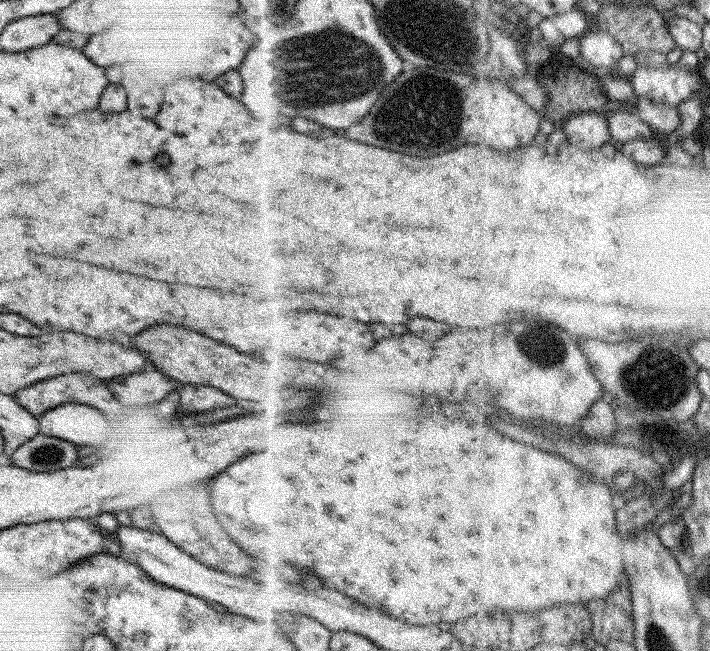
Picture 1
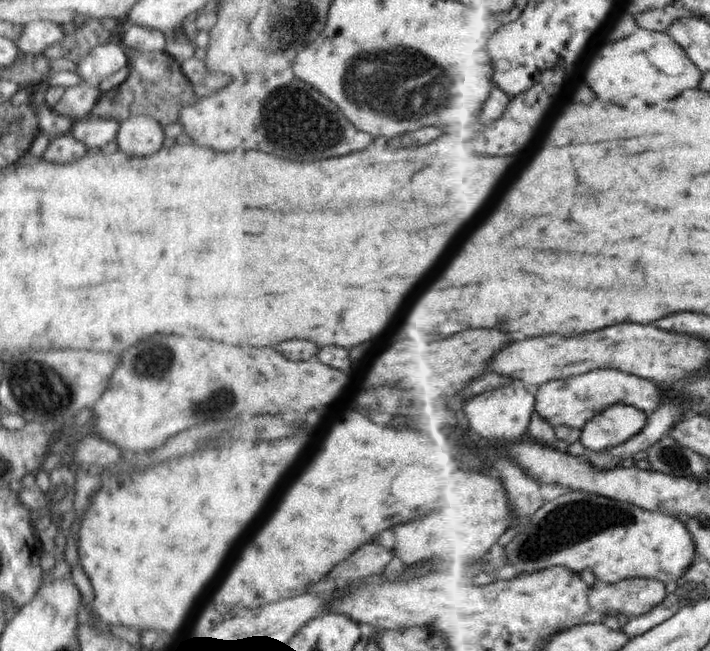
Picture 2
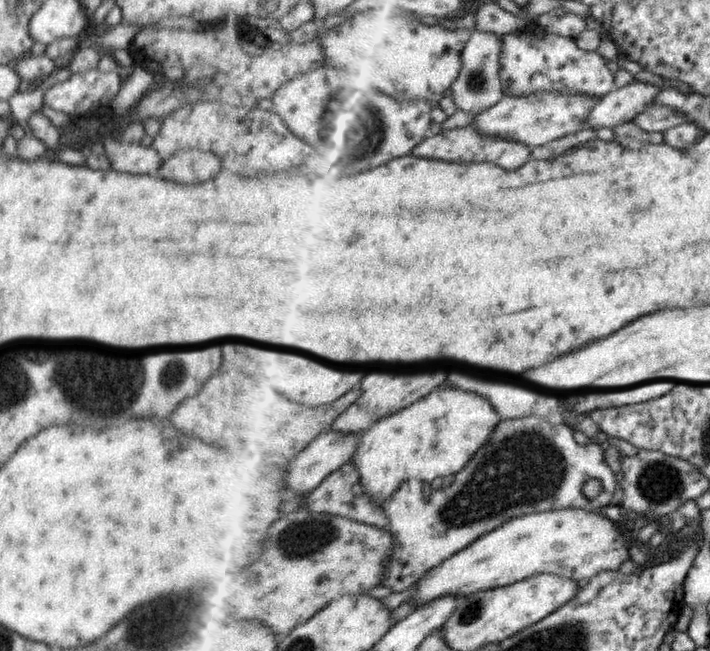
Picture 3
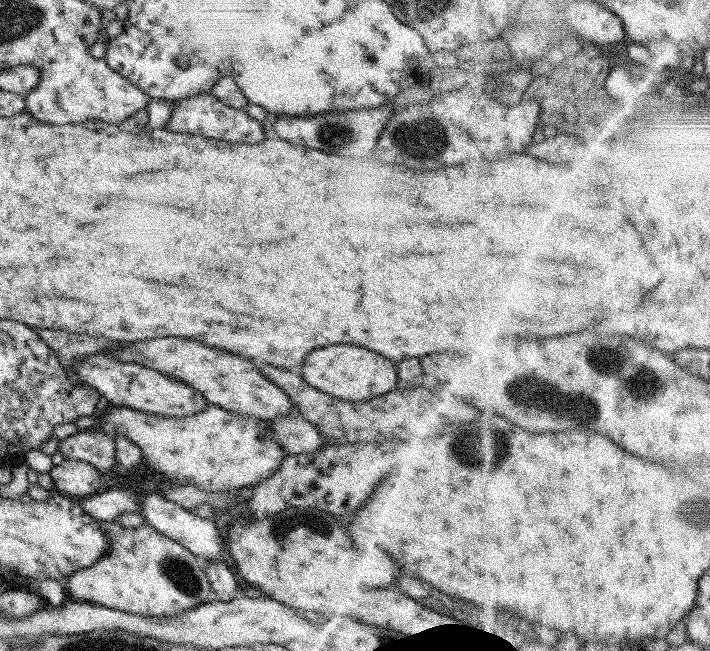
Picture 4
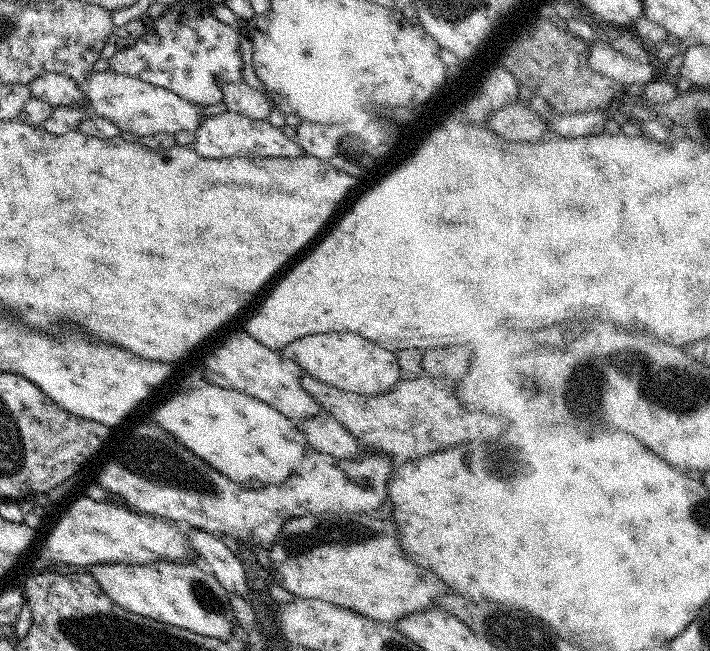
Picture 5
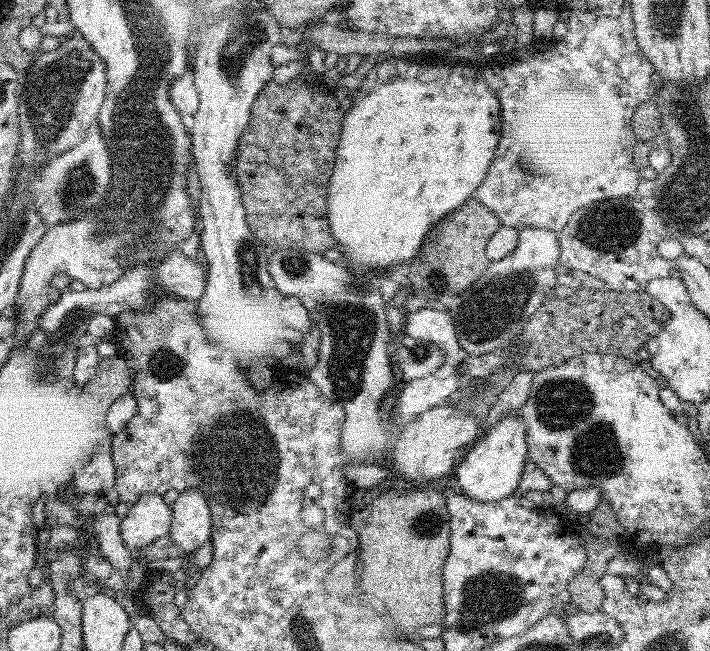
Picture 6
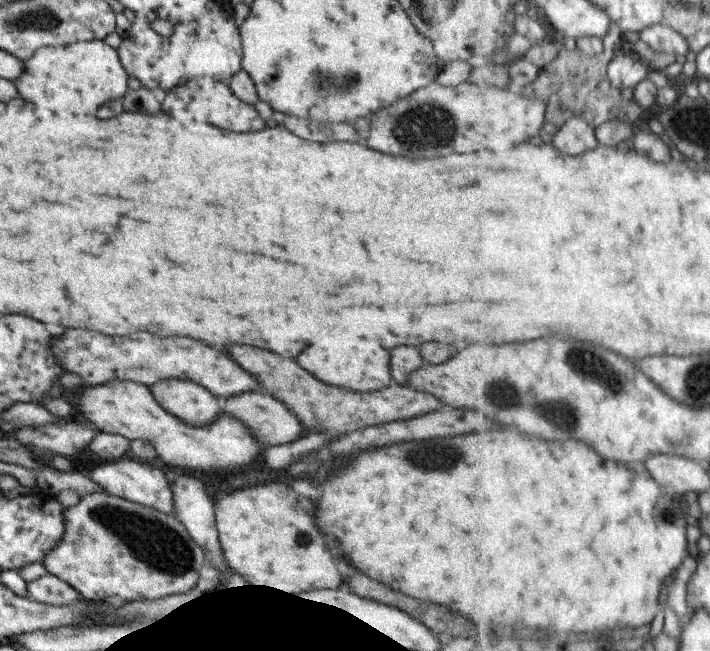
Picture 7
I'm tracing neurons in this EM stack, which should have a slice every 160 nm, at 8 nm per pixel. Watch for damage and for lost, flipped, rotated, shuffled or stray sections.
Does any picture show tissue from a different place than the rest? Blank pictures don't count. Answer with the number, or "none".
6

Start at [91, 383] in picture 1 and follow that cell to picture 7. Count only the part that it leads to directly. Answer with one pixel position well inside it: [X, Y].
[124, 408]

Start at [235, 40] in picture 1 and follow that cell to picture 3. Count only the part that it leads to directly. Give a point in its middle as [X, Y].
[531, 62]

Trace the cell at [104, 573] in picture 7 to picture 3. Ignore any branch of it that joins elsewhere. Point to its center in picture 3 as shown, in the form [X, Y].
[489, 617]

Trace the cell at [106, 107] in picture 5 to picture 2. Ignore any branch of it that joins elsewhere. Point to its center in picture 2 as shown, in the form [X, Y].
[652, 63]

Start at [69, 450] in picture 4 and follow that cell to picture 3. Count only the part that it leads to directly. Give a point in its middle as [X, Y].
[536, 465]

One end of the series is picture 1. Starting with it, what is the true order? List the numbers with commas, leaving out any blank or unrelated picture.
1, 2, 7, 4, 5, 3

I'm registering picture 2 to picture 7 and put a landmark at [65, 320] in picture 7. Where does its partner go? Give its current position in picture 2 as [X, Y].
[633, 322]

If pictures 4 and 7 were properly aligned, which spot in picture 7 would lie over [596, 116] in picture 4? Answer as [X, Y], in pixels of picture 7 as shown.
[598, 108]

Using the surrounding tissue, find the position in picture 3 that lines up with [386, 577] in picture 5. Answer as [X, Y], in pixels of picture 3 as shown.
[319, 572]

